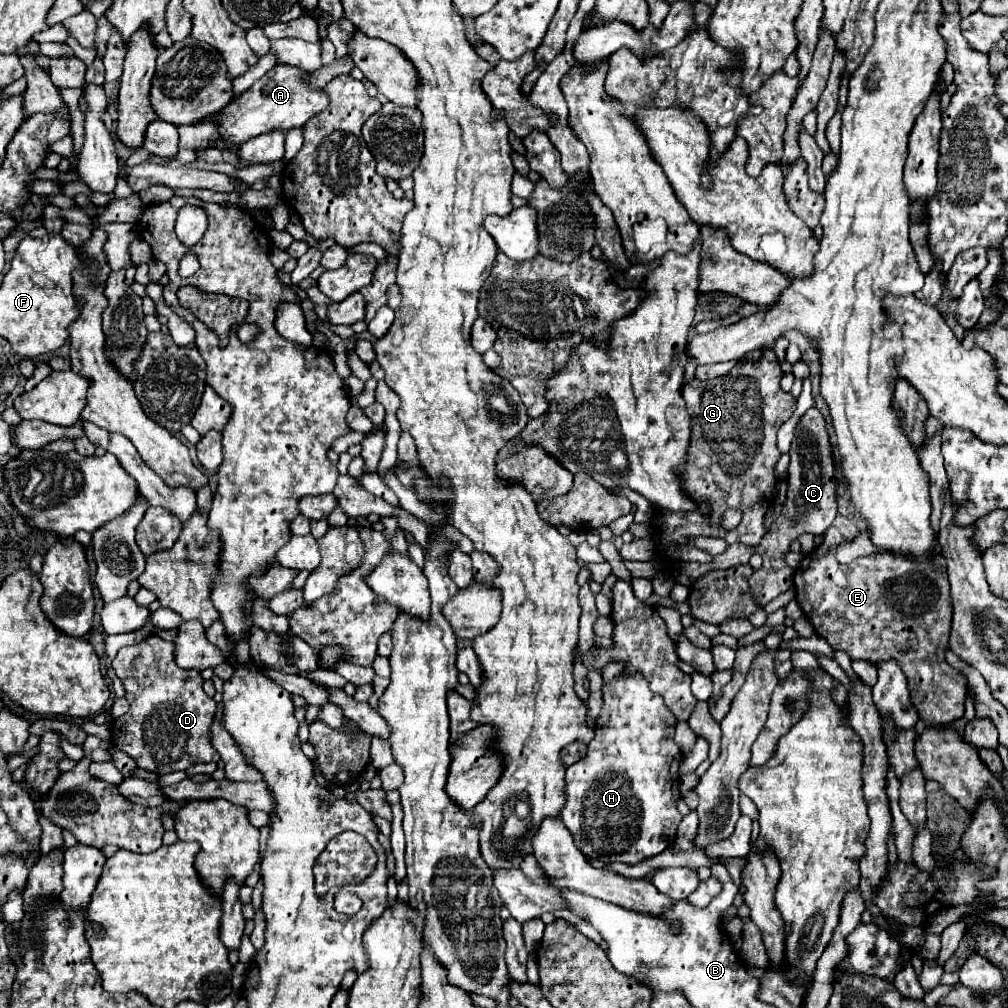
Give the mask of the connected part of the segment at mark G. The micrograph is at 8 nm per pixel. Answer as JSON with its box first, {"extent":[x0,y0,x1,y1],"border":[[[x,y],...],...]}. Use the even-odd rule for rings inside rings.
{"extent":[657,349,795,545],"border":[[[763,349],[761,359],[751,361],[739,361],[733,371],[719,379],[699,381],[691,379],[691,383],[683,385],[683,399],[687,403],[687,411],[691,415],[691,445],[687,455],[687,467],[683,469],[683,487],[689,491],[693,499],[703,499],[711,505],[711,515],[703,517],[699,513],[669,513],[663,511],[663,529],[657,535],[657,539],[663,545],[671,543],[685,543],[683,537],[691,535],[703,535],[703,537],[721,537],[727,543],[745,543],[745,545],[757,545],[761,537],[765,535],[763,517],[773,503],[775,497],[775,463],[779,461],[781,453],[775,445],[779,427],[793,415],[795,411],[795,397],[791,393],[785,393],[779,387],[779,381],[783,377],[781,363],[777,355],[771,349]],[[727,509],[739,509],[743,513],[743,521],[735,529],[725,529],[721,525],[721,517]]]}

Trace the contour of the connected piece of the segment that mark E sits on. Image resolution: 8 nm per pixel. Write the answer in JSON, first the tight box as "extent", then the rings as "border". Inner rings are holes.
{"extent":[795,515,967,725],"border":[[[837,515],[837,519],[833,521],[833,527],[829,527],[829,531],[825,531],[825,535],[821,537],[821,545],[815,547],[809,555],[803,557],[801,565],[797,567],[795,571],[795,593],[797,593],[797,603],[801,605],[805,617],[809,617],[809,621],[813,623],[817,635],[825,637],[829,641],[829,645],[835,649],[835,651],[845,651],[853,661],[857,659],[863,659],[863,661],[869,661],[871,665],[877,665],[877,663],[883,663],[885,659],[895,659],[897,665],[901,667],[901,671],[905,673],[907,681],[909,681],[909,691],[911,691],[911,701],[915,705],[915,709],[919,711],[919,717],[923,721],[927,721],[927,725],[947,725],[959,717],[963,717],[965,709],[963,709],[963,703],[965,703],[965,693],[967,693],[967,687],[965,687],[965,675],[961,675],[957,669],[953,669],[947,659],[945,659],[945,651],[949,647],[949,629],[951,629],[951,597],[949,597],[949,581],[947,581],[947,575],[945,575],[945,559],[941,555],[935,557],[935,563],[941,567],[939,571],[935,571],[931,565],[927,563],[919,563],[919,561],[909,561],[909,559],[901,559],[897,555],[891,555],[891,553],[873,553],[873,555],[865,555],[865,557],[859,557],[855,559],[853,563],[849,565],[841,565],[837,563],[835,559],[835,553],[837,553],[837,547],[841,543],[851,543],[853,539],[857,537],[857,527],[843,515]]]}

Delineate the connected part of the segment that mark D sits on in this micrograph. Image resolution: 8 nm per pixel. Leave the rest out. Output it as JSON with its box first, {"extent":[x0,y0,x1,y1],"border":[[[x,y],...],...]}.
{"extent":[111,635,219,775],"border":[[[157,635],[143,639],[137,645],[121,647],[111,667],[121,679],[125,689],[125,699],[129,701],[129,711],[111,723],[113,743],[135,759],[137,767],[165,775],[171,771],[189,769],[193,763],[217,763],[219,753],[211,745],[211,725],[215,719],[215,699],[203,691],[203,677],[195,669],[182,669],[173,659],[175,643],[163,641]]]}

